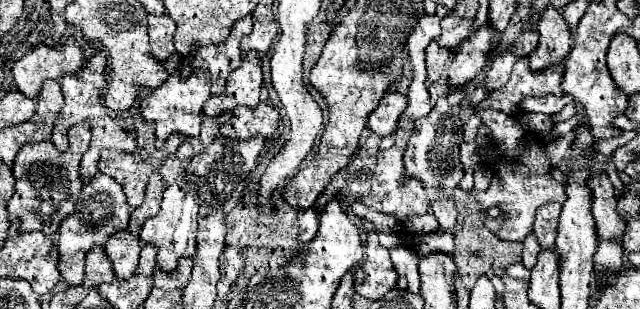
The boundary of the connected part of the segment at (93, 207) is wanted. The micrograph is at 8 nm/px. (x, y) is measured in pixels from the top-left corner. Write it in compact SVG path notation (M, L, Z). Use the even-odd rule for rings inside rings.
M96 174L92 182L82 188L74 214L70 214L70 218L64 220L58 228L58 254L60 254L58 270L68 286L78 286L82 282L86 252L96 244L104 246L104 242L112 234L126 230L128 220L130 220L130 210L122 186L106 174Z

